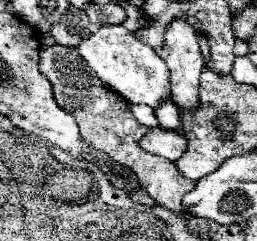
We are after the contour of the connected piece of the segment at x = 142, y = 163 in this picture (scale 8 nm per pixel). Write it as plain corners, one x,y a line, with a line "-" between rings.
41,46
39,50
41,62
39,70
51,80
53,84
53,96
65,112
75,116
75,122
79,124
79,134
83,136
83,142
91,150
103,152
107,158
113,160
115,168
123,168
123,172
135,172
135,178
139,180
139,188
145,190
157,206
163,206
167,210
173,210
177,214
183,214
181,198
183,194
191,192
195,188
195,182
183,178
183,174
175,168
173,162
149,154
139,146
139,140
149,132
147,126
141,126
127,108
127,102
121,102
115,92
107,90
103,82
83,64
83,58
75,48
65,46

